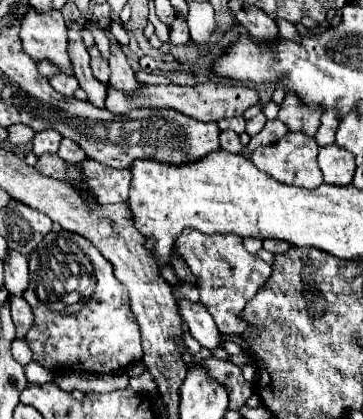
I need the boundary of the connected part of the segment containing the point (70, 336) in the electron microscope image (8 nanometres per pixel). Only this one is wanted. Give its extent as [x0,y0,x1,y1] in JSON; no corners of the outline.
[23,230,141,374]

